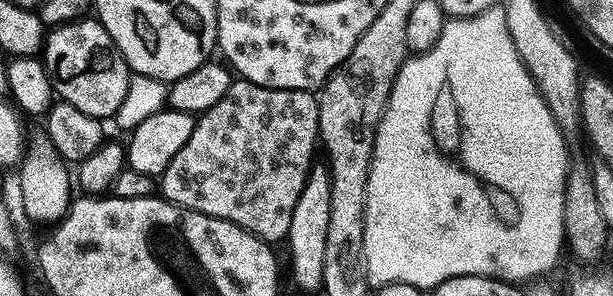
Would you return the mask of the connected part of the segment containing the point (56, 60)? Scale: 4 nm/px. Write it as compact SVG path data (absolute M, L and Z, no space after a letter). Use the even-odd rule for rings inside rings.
M79 19L69 25L59 25L46 38L44 64L50 75L50 84L61 100L72 103L76 111L105 122L106 117L117 118L128 87L132 70L124 55L116 47L112 35L97 19Z

